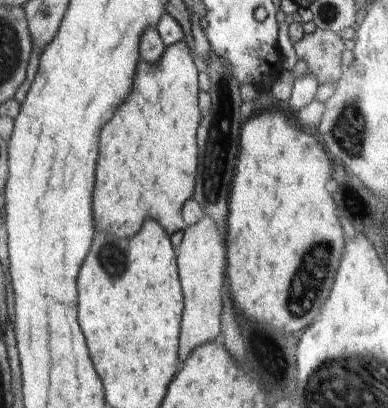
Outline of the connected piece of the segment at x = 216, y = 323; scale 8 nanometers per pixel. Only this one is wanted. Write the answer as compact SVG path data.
M204 216L196 224L186 226L182 232L182 242L175 248L184 303L181 316L182 330L179 334L180 364L197 346L216 340L216 336L221 334L223 286L227 267L225 237L220 234L212 218Z

